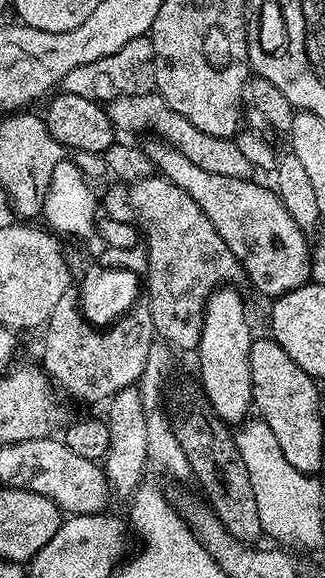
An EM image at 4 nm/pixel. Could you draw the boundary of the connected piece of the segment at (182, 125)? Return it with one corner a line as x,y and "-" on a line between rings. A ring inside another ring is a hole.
158,92
132,93
128,96
114,99
106,106
106,113
118,132
151,131
154,136
184,153
189,161
199,169
204,169
210,175
237,177
249,179
254,176
255,168
246,160
232,139
210,137
203,133
191,121
188,121
176,110
171,110
168,103
159,96

